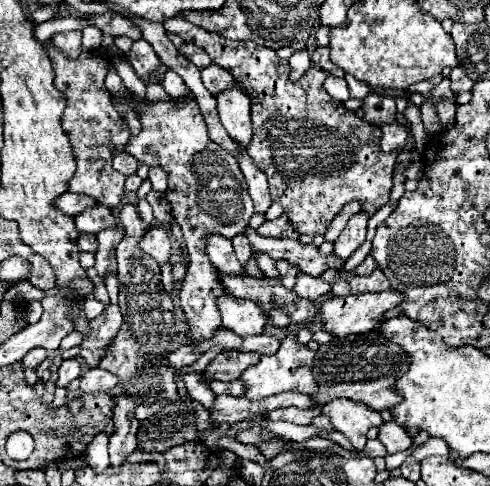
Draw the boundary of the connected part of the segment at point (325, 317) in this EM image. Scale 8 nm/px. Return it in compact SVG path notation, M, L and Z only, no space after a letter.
M394 288L358 296L336 296L320 306L320 320L324 322L324 330L334 330L340 338L348 334L366 334L384 320L384 312L394 310L402 302L404 296Z

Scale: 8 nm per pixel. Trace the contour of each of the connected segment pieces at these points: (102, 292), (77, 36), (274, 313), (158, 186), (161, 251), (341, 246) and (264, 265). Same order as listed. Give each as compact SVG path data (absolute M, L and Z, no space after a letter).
M91 267L87 269L88 278L90 278L90 281L94 284L94 298L105 305L110 304L110 298L108 295L108 291L104 285L104 282L99 277L96 269L94 267Z
M62 32L62 34L54 34L52 36L52 42L56 44L56 48L60 48L70 58L80 56L80 52L82 52L82 32Z
M272 308L270 310L270 322L272 322L272 326L286 328L286 326L290 326L290 316L284 312L284 308Z
M160 166L150 168L152 190L156 190L156 192L164 192L164 190L166 190L166 180L168 180L168 176L166 176L166 172L164 172Z
M170 224L162 226L152 226L146 236L140 242L142 250L156 258L160 264L170 260L170 250L172 250L172 240L170 240Z
M358 212L348 220L346 228L340 232L338 240L334 242L334 254L338 258L348 260L362 246L364 238L366 238L368 220L370 220L370 216L366 212Z
M256 254L256 260L258 260L258 268L260 268L268 278L278 278L276 262L274 262L272 258L268 258L266 254Z

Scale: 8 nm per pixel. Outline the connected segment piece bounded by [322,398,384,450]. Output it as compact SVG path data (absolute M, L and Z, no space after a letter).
M344 398L324 404L322 412L330 416L334 428L342 432L356 450L362 450L366 446L366 434L370 428L380 428L384 424L380 412L368 408L366 404L356 404Z

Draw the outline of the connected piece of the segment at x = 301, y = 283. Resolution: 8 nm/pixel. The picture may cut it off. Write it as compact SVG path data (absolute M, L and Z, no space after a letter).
M300 274L298 280L296 280L296 294L302 296L302 298L308 298L308 300L320 300L324 298L326 294L330 294L332 286L328 282L324 282L322 278L314 278L314 276L308 276L308 274Z

